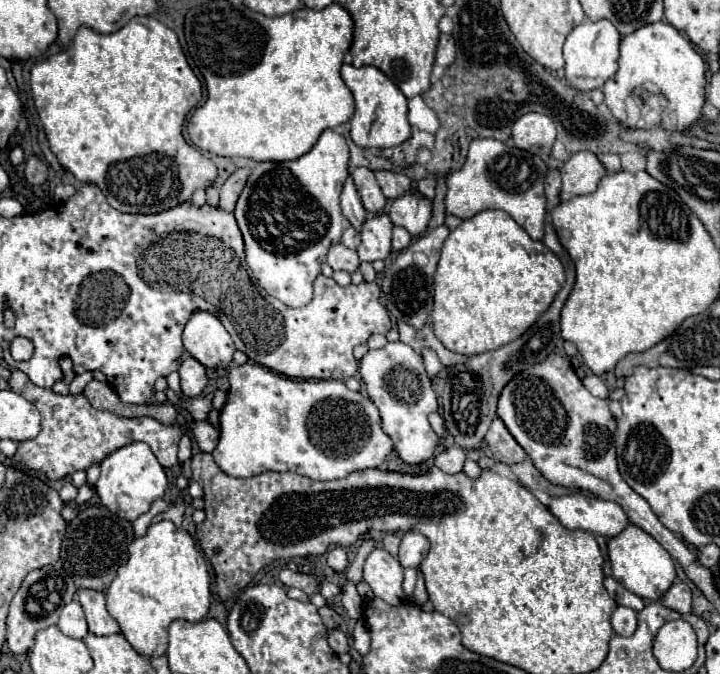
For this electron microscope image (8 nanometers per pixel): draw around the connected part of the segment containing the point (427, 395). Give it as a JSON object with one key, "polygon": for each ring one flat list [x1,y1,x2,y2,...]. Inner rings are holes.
{"polygon":[[395,341,381,349,369,351,359,361,359,373,367,387,369,399,379,407,383,419,383,431,393,439,397,455,405,463,421,463,435,455,437,435,431,429,427,415,437,411,437,395,433,383,423,367,423,357,409,345]]}

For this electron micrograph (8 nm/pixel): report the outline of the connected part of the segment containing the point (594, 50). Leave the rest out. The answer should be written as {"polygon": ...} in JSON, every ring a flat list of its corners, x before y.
{"polygon":[[585,19,581,25,577,25,565,41,563,47,563,57,565,57,565,79,569,85,577,91,593,91,599,89,607,79,611,79,617,73,617,59,619,59,619,41,621,35,609,23,607,19,603,21,589,21]]}

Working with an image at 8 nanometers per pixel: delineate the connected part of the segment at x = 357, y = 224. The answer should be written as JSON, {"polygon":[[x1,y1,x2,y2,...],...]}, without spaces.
{"polygon":[[347,177,345,185,343,185,343,193,341,193,341,209,343,209,343,215,351,221,351,225,361,231,361,225,365,221,365,207,361,203,361,197,355,189,355,183,351,177]]}

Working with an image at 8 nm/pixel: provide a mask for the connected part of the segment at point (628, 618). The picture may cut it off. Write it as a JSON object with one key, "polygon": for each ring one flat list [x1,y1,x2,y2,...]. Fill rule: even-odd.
{"polygon":[[617,607,611,615,611,625,619,635,631,635,637,629,637,611,629,607]]}

